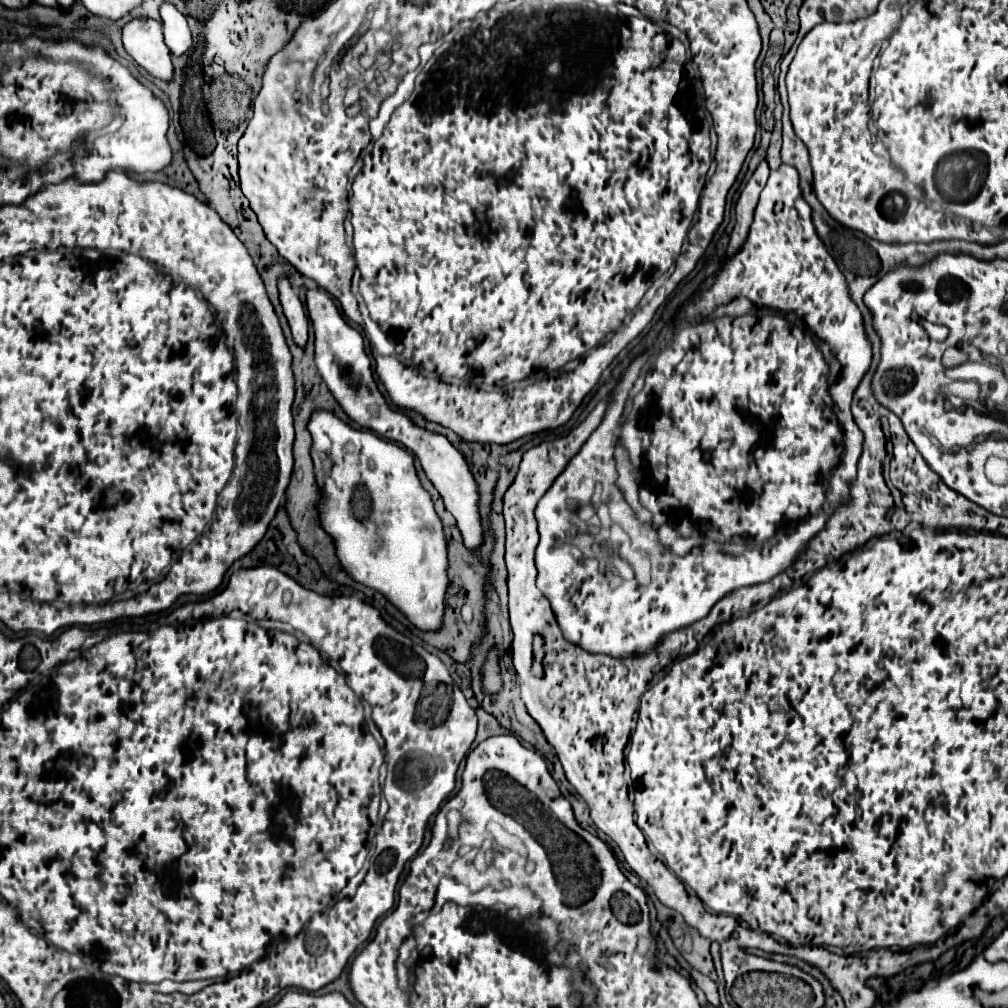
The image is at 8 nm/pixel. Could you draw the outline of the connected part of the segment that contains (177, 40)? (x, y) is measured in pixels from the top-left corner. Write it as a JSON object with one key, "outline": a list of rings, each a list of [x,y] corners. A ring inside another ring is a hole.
{"outline":[[[163,2],[159,6],[161,14],[161,24],[163,24],[163,34],[165,34],[165,44],[173,54],[183,54],[191,48],[191,30],[187,26],[185,16],[175,8],[171,2]]]}

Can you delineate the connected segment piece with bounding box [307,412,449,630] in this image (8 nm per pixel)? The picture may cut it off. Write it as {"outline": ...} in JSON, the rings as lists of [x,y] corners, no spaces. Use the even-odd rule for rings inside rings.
{"outline":[[[313,412],[311,422],[309,422],[309,432],[313,436],[313,462],[315,462],[315,476],[319,482],[319,488],[323,490],[323,502],[319,504],[321,510],[321,518],[323,518],[323,528],[333,536],[335,546],[337,546],[337,556],[341,560],[341,566],[351,574],[353,580],[371,586],[375,590],[379,590],[381,594],[385,594],[409,620],[411,624],[415,624],[421,630],[437,630],[443,624],[443,598],[445,598],[445,590],[447,590],[447,550],[445,550],[445,536],[441,530],[441,520],[433,508],[433,500],[429,496],[429,492],[421,486],[415,464],[413,464],[413,456],[399,448],[393,442],[385,442],[379,436],[367,432],[367,430],[353,430],[351,426],[347,426],[345,422],[341,422],[337,416],[333,416],[331,412]],[[325,460],[331,462],[331,466],[325,466]]]}

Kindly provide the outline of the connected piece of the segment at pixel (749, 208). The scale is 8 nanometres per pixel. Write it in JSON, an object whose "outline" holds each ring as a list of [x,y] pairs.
{"outline":[[[763,160],[757,170],[753,172],[751,180],[747,182],[747,186],[743,188],[739,200],[737,200],[737,206],[735,206],[735,228],[731,232],[731,242],[729,242],[729,254],[737,252],[737,248],[741,246],[741,240],[745,240],[745,232],[749,232],[749,224],[753,220],[753,208],[757,206],[757,198],[759,198],[759,192],[761,188],[765,186],[767,182],[767,176],[769,176],[769,166],[767,162]]]}

